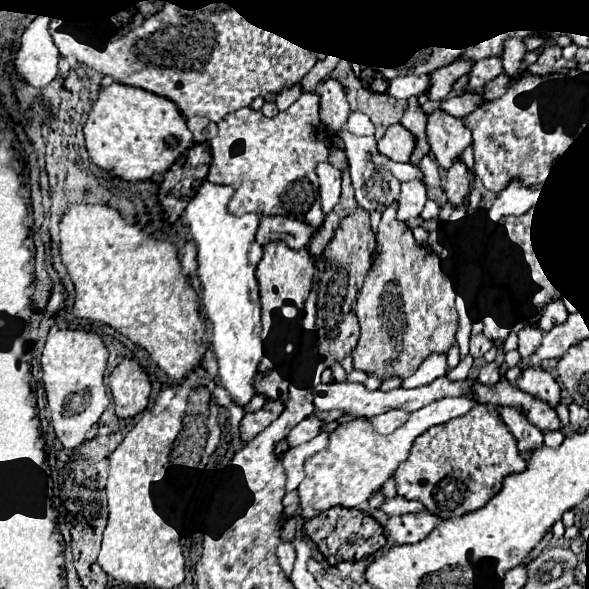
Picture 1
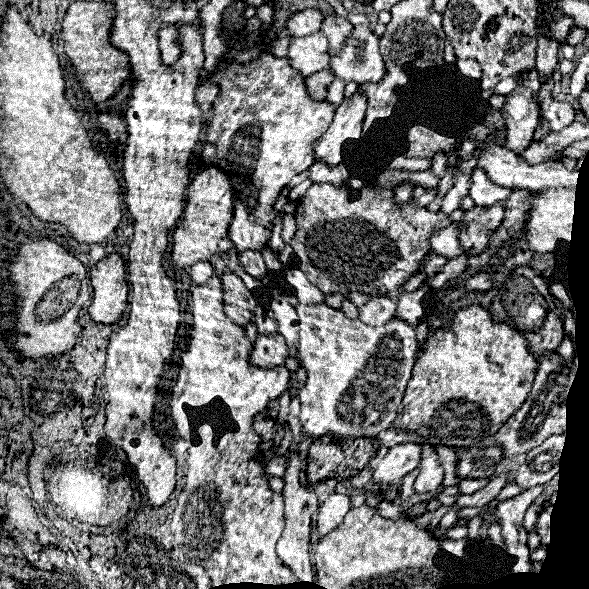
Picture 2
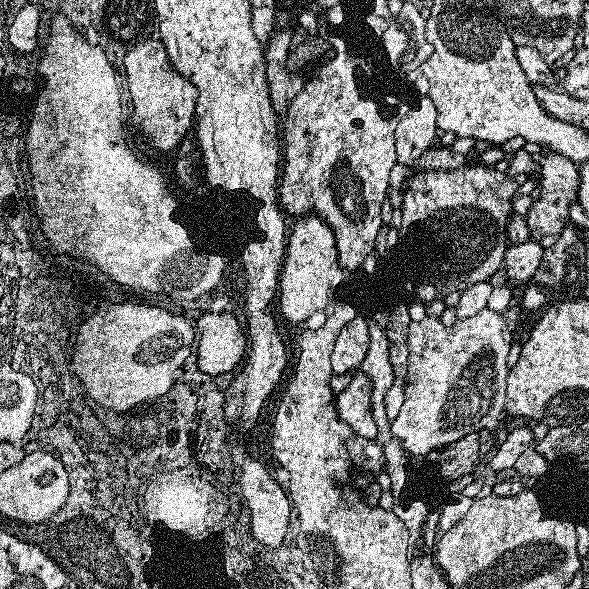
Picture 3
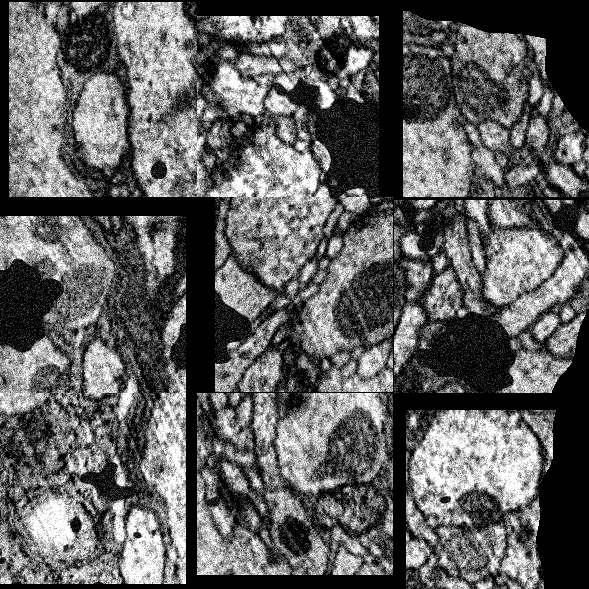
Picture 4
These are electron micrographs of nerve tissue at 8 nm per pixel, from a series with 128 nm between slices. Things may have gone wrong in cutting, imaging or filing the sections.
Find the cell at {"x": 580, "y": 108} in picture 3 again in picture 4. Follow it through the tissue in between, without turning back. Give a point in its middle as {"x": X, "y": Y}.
{"x": 485, "y": 160}

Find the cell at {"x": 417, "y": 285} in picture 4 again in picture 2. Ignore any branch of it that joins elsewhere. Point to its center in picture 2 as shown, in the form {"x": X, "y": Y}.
{"x": 435, "y": 262}

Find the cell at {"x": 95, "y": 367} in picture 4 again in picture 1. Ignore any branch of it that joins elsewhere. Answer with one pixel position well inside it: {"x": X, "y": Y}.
{"x": 130, "y": 387}

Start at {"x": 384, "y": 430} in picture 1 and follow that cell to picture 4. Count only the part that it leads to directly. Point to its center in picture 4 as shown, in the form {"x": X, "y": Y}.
{"x": 372, "y": 362}

